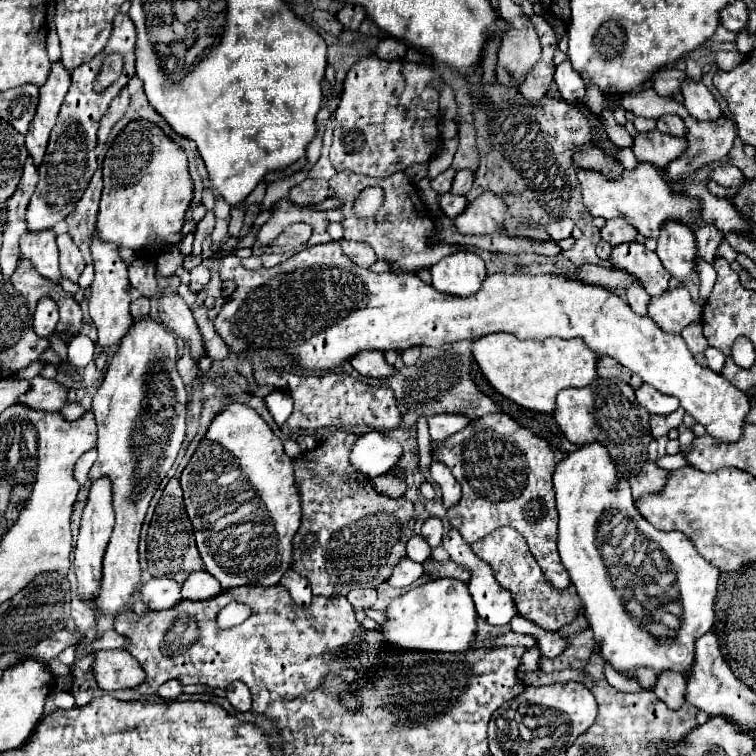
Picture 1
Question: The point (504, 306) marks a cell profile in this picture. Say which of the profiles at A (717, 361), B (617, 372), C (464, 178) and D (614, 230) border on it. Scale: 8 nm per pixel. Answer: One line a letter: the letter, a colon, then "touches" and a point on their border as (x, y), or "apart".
A: touches (713, 370)
B: touches (624, 366)
C: apart
D: apart

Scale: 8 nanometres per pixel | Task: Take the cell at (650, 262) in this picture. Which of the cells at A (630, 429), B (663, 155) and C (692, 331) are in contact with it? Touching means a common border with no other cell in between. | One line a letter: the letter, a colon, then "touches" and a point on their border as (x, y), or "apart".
A: apart
B: apart
C: apart

